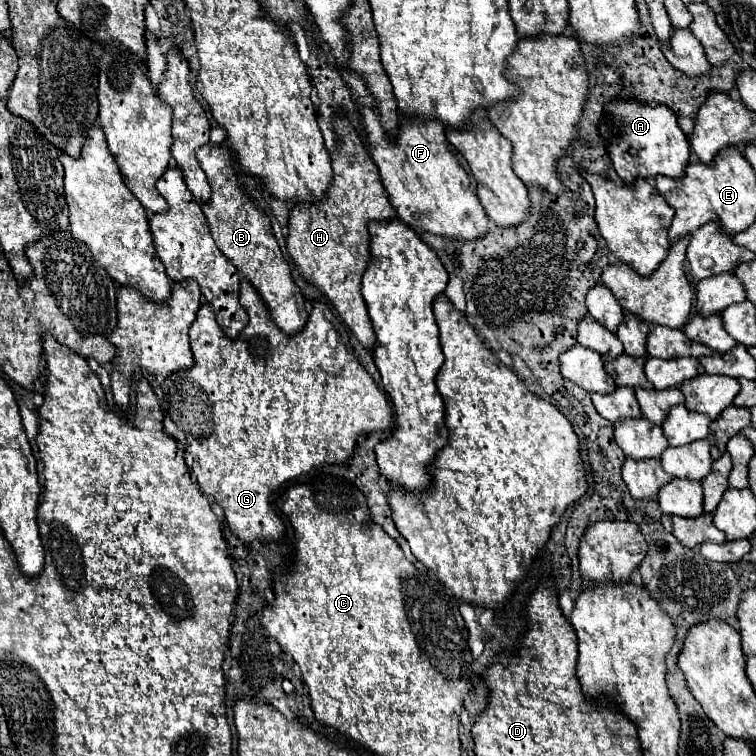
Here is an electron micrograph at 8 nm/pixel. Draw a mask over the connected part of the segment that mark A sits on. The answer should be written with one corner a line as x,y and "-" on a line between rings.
612,100
604,106
604,114
606,118
600,120
598,132
604,136
604,140
610,138
610,142
606,144
608,156
614,164
614,170
626,184
634,182
634,178
638,176
684,176
684,168
690,158
690,144
676,122
676,114
668,106
648,106
632,100

